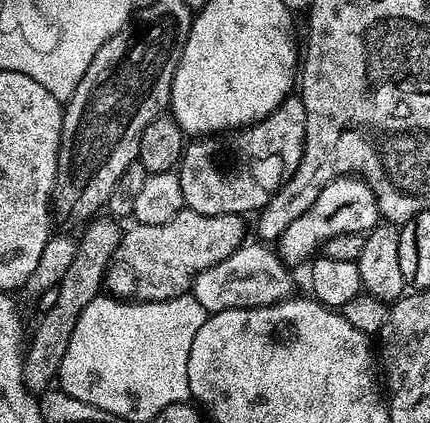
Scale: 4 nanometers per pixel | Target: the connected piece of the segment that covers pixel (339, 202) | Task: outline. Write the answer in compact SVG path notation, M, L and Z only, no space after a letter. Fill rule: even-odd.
M341 176L328 182L328 186L320 190L320 198L316 198L316 202L308 206L308 210L304 210L304 214L300 214L300 218L296 218L292 226L288 226L288 230L284 230L284 234L276 241L276 251L287 266L302 263L305 265L322 245L328 242L328 238L357 232L365 234L379 223L378 203L374 191L359 177Z

